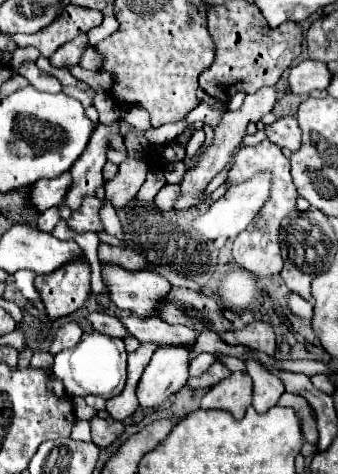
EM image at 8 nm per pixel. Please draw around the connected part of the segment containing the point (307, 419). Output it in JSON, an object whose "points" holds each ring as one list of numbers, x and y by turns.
{"points":[[282,394,280,400,278,400,280,406,290,406,298,412,300,420,302,420,302,432,304,432,304,438,306,442,310,444,316,444,318,442,318,426,316,426,316,414,312,410,312,406,298,394]]}

